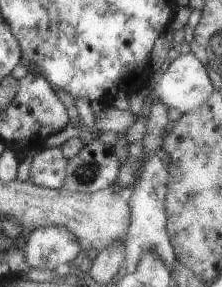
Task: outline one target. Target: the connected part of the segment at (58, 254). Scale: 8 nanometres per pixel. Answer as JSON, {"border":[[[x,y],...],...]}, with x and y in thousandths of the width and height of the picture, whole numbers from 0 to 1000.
{"border":[[[198,787],[144,801],[99,864],[131,937],[171,934],[243,941],[257,923],[279,923],[329,902],[369,875],[351,836],[288,787]]]}

